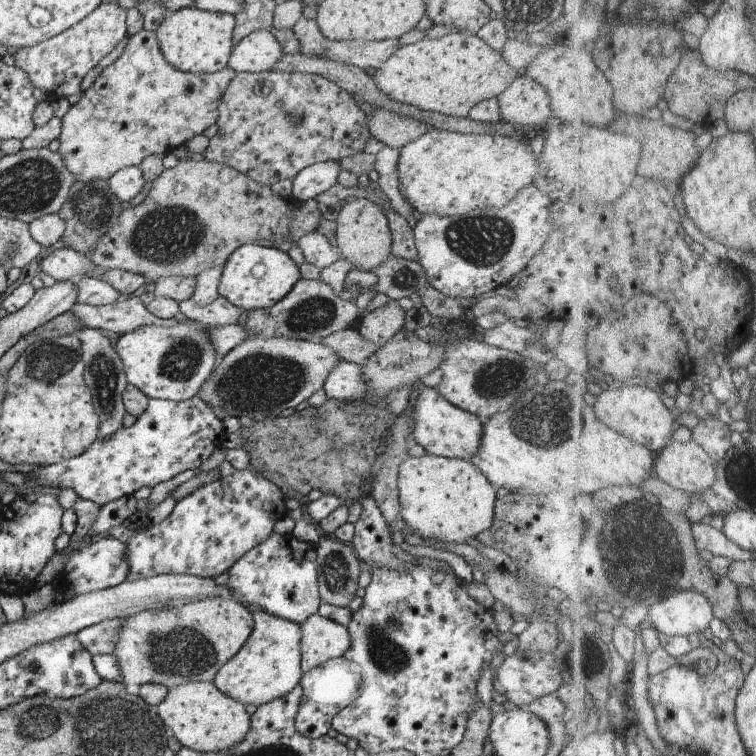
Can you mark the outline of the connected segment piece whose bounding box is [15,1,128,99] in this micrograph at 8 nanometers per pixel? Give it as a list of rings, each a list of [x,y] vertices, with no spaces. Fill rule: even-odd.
[[[116,1],[100,4],[76,26],[64,30],[62,34],[34,44],[18,48],[15,65],[21,68],[36,88],[40,88],[50,99],[66,98],[71,94],[80,94],[84,76],[98,66],[98,62],[110,54],[127,34],[127,10]]]

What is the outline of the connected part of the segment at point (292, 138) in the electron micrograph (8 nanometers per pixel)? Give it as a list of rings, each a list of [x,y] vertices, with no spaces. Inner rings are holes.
[[[237,73],[218,105],[216,134],[203,153],[208,162],[222,162],[262,186],[293,180],[305,168],[362,152],[370,140],[366,113],[348,91],[316,73]]]

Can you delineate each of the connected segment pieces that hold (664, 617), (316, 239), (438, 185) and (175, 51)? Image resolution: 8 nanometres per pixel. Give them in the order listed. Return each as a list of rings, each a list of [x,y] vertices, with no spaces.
[[[682,590],[651,607],[650,621],[670,636],[690,636],[711,628],[716,620],[714,602],[698,590]]]
[[[312,231],[300,237],[296,244],[302,251],[305,262],[324,270],[325,267],[329,267],[339,260],[337,248],[334,248],[328,240],[320,232]]]
[[[432,128],[426,132],[424,132],[420,137],[410,141],[406,146],[403,146],[400,149],[400,158],[398,158],[398,188],[400,194],[402,194],[402,198],[412,206],[413,209],[418,210],[420,214],[442,214],[445,216],[464,216],[470,211],[474,211],[475,209],[483,209],[483,208],[502,208],[506,206],[518,192],[520,192],[520,188],[524,190],[526,186],[530,186],[530,184],[534,184],[534,180],[536,180],[536,172],[538,172],[538,160],[532,156],[532,152],[530,152],[532,148],[530,147],[529,140],[526,140],[524,144],[520,142],[520,140],[516,140],[516,136],[512,134],[510,138],[508,136],[490,136],[489,133],[478,132],[475,134],[460,134],[460,132],[451,132],[448,130],[436,129]]]
[[[196,7],[170,13],[156,30],[160,52],[166,62],[184,73],[199,75],[218,72],[227,67],[232,52],[235,16],[226,12],[210,12]]]

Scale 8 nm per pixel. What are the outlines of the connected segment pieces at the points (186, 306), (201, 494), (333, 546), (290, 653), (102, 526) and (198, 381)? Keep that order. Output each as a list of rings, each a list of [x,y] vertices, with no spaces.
[[[219,296],[212,304],[207,304],[206,306],[196,304],[196,302],[190,298],[179,303],[179,312],[180,315],[186,319],[203,322],[204,324],[210,324],[217,327],[226,325],[228,322],[231,324],[239,324],[240,317],[240,307],[230,304],[229,300],[226,300],[226,298],[222,296]]]
[[[248,469],[221,476],[219,480],[204,484],[202,487],[176,501],[168,517],[159,524],[144,529],[136,529],[125,543],[126,562],[128,562],[128,582],[147,579],[164,574],[192,574],[202,578],[216,578],[224,574],[252,548],[272,536],[272,528],[279,519],[293,511],[294,504],[286,498],[277,483]]]
[[[322,536],[316,549],[320,596],[334,606],[348,608],[356,598],[361,573],[360,560],[351,542],[342,542],[334,536]]]
[[[256,606],[247,608],[253,616],[253,631],[246,644],[232,657],[226,666],[218,670],[213,684],[226,696],[243,705],[260,706],[272,702],[274,698],[288,694],[302,680],[302,654],[300,654],[300,622],[280,618],[260,610]]]
[[[128,495],[102,505],[100,514],[98,514],[98,518],[96,518],[96,522],[94,522],[94,526],[91,528],[94,536],[98,534],[101,536],[106,535],[110,528],[122,524],[122,522],[134,514],[137,509],[138,501],[134,498],[134,495]]]
[[[180,322],[174,326],[143,326],[125,333],[114,345],[122,360],[126,380],[149,398],[174,402],[190,400],[198,394],[216,366],[216,348],[210,343],[206,328]]]

